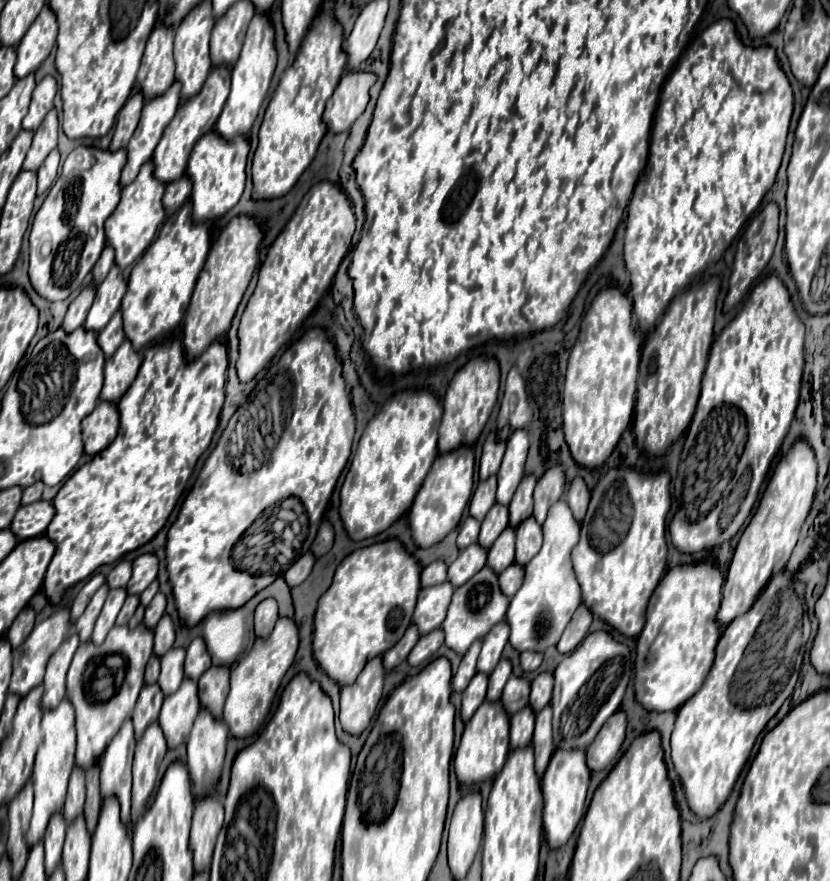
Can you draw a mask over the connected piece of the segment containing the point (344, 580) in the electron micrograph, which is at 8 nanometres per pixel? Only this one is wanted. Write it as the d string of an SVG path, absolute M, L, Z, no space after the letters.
M388 539L348 555L336 569L330 589L320 597L314 619L314 657L340 687L352 685L366 661L382 657L412 623L420 591L420 565L396 541Z

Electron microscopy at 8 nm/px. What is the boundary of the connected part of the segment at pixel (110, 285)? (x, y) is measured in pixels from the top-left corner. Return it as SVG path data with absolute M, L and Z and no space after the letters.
M114 265L108 277L102 281L102 285L96 289L96 299L94 305L86 317L84 327L88 331L102 331L112 315L120 309L120 301L126 293L126 281L120 275L120 269Z

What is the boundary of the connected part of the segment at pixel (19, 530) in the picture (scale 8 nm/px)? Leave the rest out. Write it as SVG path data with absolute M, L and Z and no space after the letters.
M36 501L32 505L20 507L10 525L10 531L16 535L18 541L42 537L42 535L46 535L46 529L48 529L54 513L56 513L54 505L46 503L46 501Z

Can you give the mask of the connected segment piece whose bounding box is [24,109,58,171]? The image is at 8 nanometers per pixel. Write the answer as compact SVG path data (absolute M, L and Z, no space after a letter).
M52 109L46 115L40 129L34 133L32 147L30 147L26 161L24 161L24 169L38 171L38 167L44 163L44 159L56 147L56 143L58 143L58 113L56 113L56 109Z

